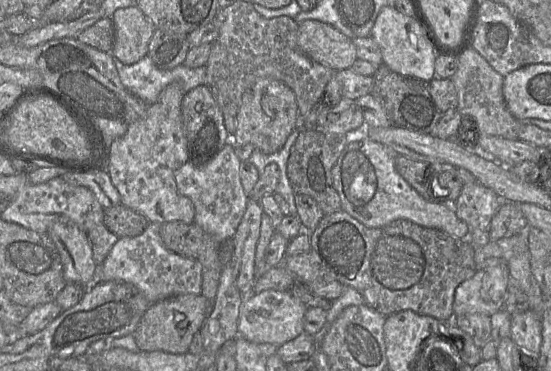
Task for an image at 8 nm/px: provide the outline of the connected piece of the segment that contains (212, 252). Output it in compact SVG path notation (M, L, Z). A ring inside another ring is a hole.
M180 221L164 223L160 228L160 236L170 251L201 263L201 295L213 301L222 271L218 257L221 243L217 242L195 222L190 224Z

